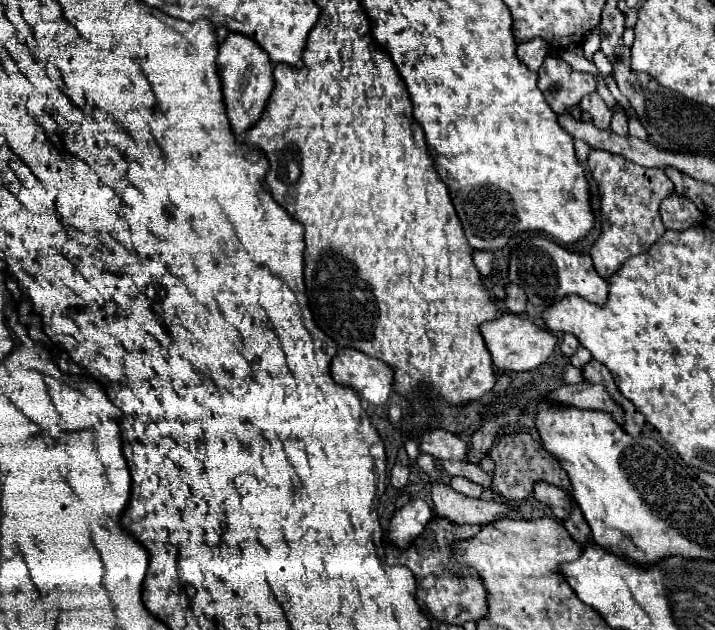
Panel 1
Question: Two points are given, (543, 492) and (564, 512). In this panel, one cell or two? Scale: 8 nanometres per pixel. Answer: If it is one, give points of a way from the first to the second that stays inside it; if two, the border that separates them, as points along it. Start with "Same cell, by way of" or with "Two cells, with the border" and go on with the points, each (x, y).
Same cell, by way of (567, 508)

